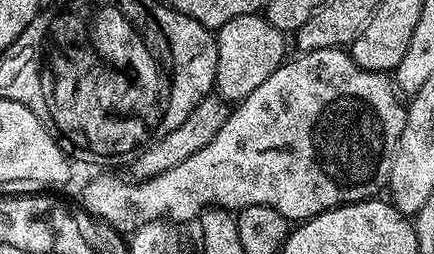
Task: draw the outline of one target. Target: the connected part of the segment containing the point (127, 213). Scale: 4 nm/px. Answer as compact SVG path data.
M339 46L310 50L296 57L300 58L294 59L293 62L291 60L285 61L269 78L262 80L262 84L258 84L258 88L254 88L254 92L250 92L250 96L246 96L243 102L235 103L234 109L228 115L226 124L222 124L222 128L218 128L218 136L214 136L214 140L210 140L210 144L206 144L206 148L194 152L194 156L190 156L190 160L182 160L182 164L174 164L174 168L170 168L153 178L131 180L132 182L119 178L116 172L97 173L100 175L97 178L90 179L84 186L83 209L95 218L100 219L101 222L109 222L121 234L130 236L135 230L151 222L171 220L173 223L181 224L180 222L188 222L191 218L192 221L199 219L201 212L209 208L223 208L239 212L245 206L262 204L282 212L282 216L286 219L307 220L313 218L315 214L320 214L323 210L333 210L335 206L375 199L379 195L376 193L379 190L381 193L390 180L390 168L394 168L396 163L398 140L402 136L402 128L406 124L406 116L408 115L405 103L403 101L400 103L401 95L398 93L393 79L387 73L378 70L363 70L352 59L351 53Z

